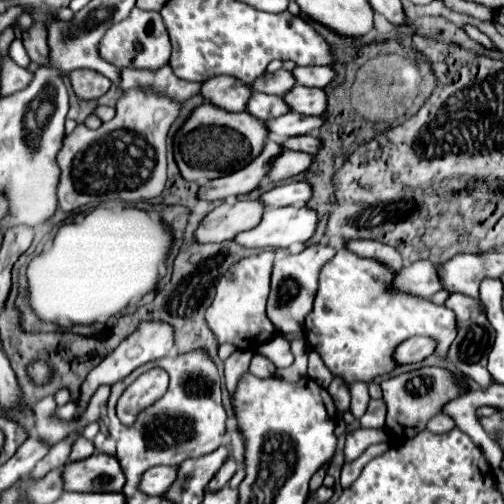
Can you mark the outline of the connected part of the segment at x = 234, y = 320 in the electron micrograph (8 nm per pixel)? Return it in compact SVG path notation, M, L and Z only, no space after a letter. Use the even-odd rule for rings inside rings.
M262 251L258 255L240 259L220 277L214 301L206 309L206 323L216 335L218 343L230 343L244 351L256 351L260 343L266 343L276 335L276 329L266 315L272 261L274 261L274 251Z

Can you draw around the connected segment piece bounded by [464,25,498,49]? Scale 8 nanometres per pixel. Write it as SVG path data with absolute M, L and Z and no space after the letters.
M468 25L464 31L466 31L474 41L478 41L480 45L484 45L486 49L498 49L498 47L496 47L496 45L494 45L486 35L484 35L484 33L482 33L482 31L478 31L476 27L470 27L470 25Z

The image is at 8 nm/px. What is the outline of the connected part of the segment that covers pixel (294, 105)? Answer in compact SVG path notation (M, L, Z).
M294 85L286 95L284 103L290 107L294 113L302 115L320 115L324 111L324 91L316 87L304 87L304 85Z

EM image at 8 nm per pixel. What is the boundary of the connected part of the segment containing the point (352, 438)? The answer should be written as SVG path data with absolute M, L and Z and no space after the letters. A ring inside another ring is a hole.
M354 429L352 433L348 433L346 437L346 459L356 459L366 447L374 445L374 443L384 443L388 439L388 431L386 429Z

